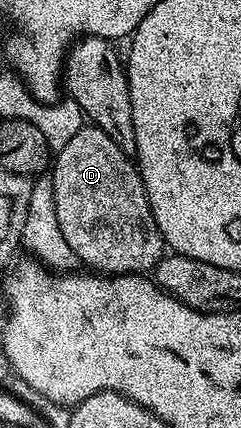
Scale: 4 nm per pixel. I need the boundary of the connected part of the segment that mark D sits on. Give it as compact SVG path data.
M93 124L83 125L72 140L53 155L50 178L61 235L83 267L102 276L146 274L153 271L164 257L164 243L150 211L142 175L138 173L131 155L125 154L116 140L108 136L108 132Z

